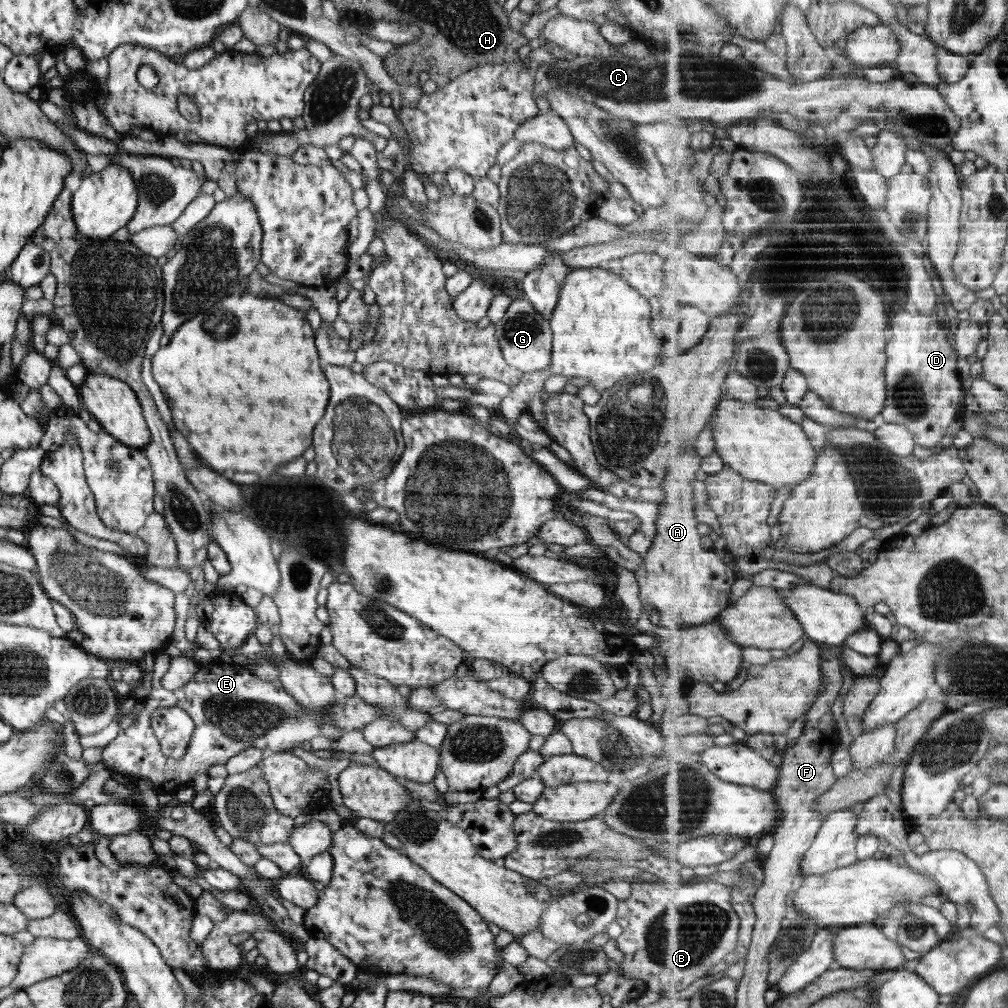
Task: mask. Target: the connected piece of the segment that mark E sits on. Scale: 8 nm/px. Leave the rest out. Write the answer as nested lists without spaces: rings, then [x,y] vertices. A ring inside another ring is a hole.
[[[219,648],[218,656],[214,660],[204,660],[204,666],[197,671],[195,677],[177,689],[167,689],[162,686],[162,677],[168,672],[171,657],[164,653],[157,653],[154,669],[152,670],[152,689],[148,698],[146,698],[143,710],[135,718],[133,724],[128,728],[119,730],[115,739],[110,741],[102,749],[101,761],[115,774],[125,774],[134,781],[140,778],[149,779],[156,788],[173,787],[181,783],[190,782],[196,774],[204,772],[207,776],[207,770],[215,764],[225,764],[225,762],[236,756],[241,750],[256,747],[262,750],[265,755],[289,751],[296,746],[303,747],[306,742],[310,742],[314,736],[321,734],[321,724],[328,721],[339,728],[339,736],[334,740],[339,740],[345,732],[350,730],[361,730],[369,722],[376,719],[388,719],[389,716],[375,705],[364,702],[359,696],[348,696],[344,703],[338,703],[337,700],[329,708],[325,708],[321,714],[313,714],[302,708],[281,685],[279,679],[266,681],[258,678],[254,671],[247,669],[245,665],[239,665],[234,662],[234,649]],[[164,706],[177,706],[185,710],[195,722],[195,729],[192,733],[186,752],[179,758],[167,757],[162,751],[159,740],[151,728],[151,714],[157,708]]]

